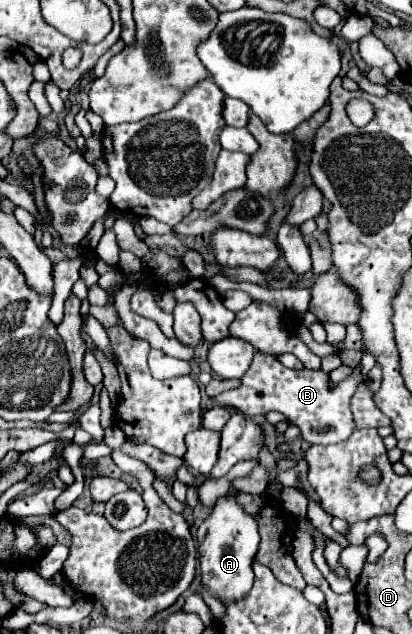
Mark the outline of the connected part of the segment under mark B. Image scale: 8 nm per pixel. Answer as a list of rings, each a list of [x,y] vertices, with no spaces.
[[[254,354],[254,362],[246,372],[242,384],[236,390],[218,394],[214,400],[220,406],[236,408],[246,416],[260,416],[270,410],[282,412],[292,424],[302,430],[302,438],[308,444],[338,444],[350,438],[354,420],[350,412],[350,396],[356,390],[356,384],[366,378],[370,368],[376,364],[376,356],[364,356],[362,364],[336,388],[330,388],[328,374],[322,370],[290,370],[284,368],[278,358],[266,358],[264,354]]]

